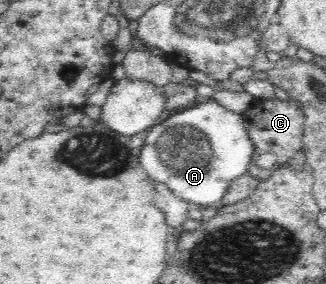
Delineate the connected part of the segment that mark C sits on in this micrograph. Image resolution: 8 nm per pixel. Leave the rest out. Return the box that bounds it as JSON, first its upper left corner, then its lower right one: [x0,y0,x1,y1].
[241,97,305,181]

